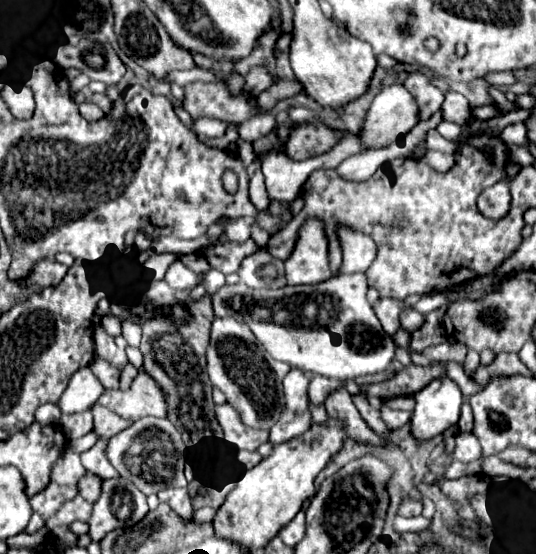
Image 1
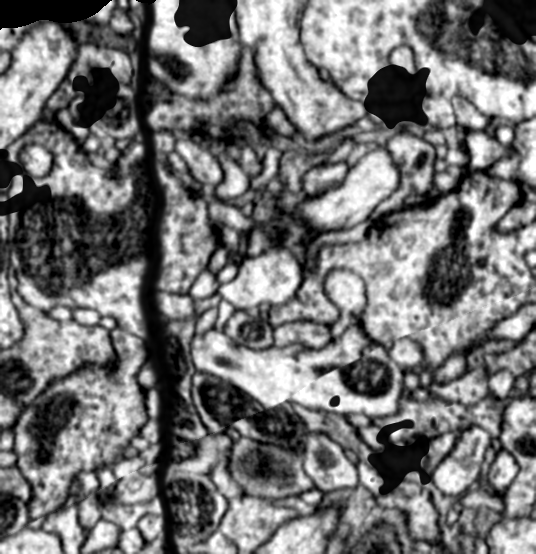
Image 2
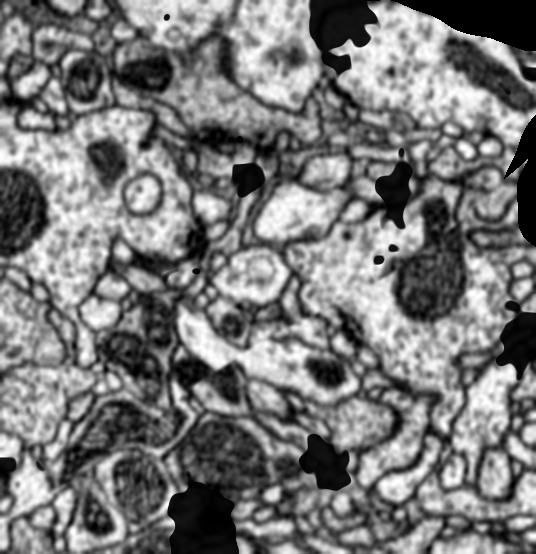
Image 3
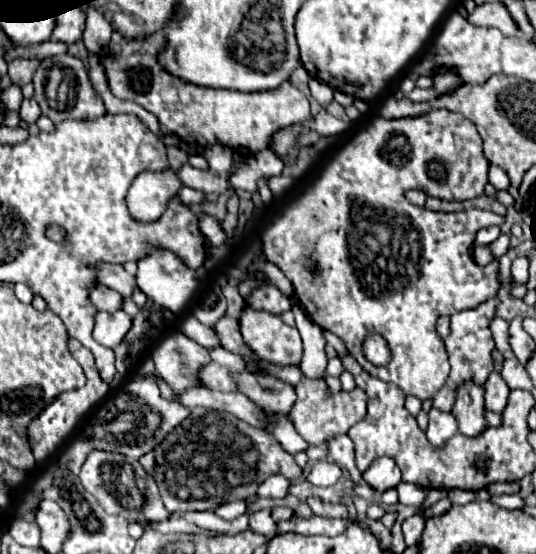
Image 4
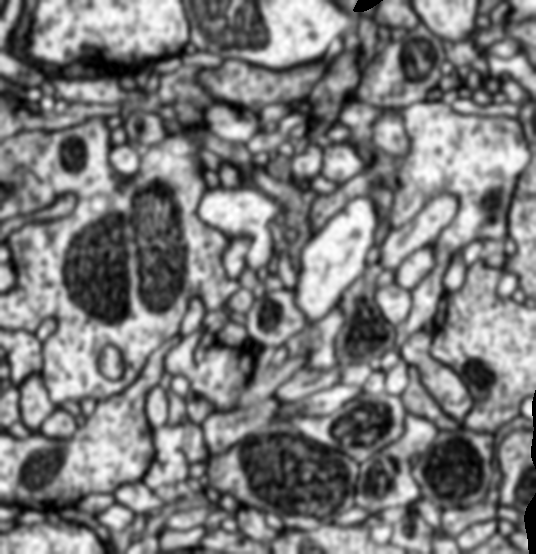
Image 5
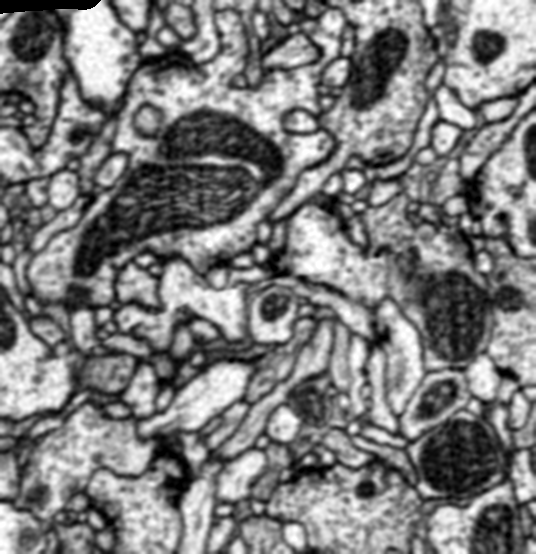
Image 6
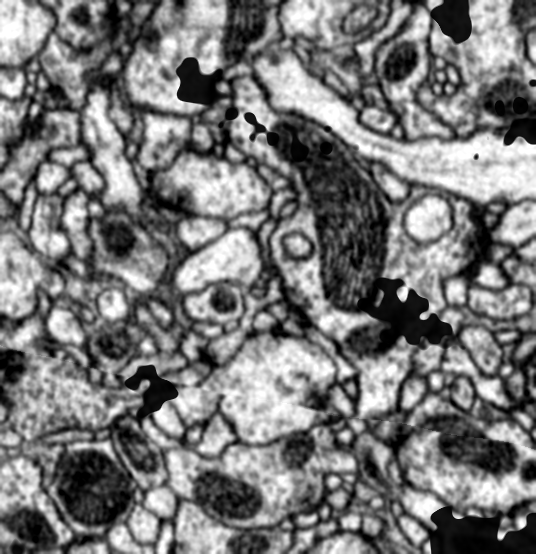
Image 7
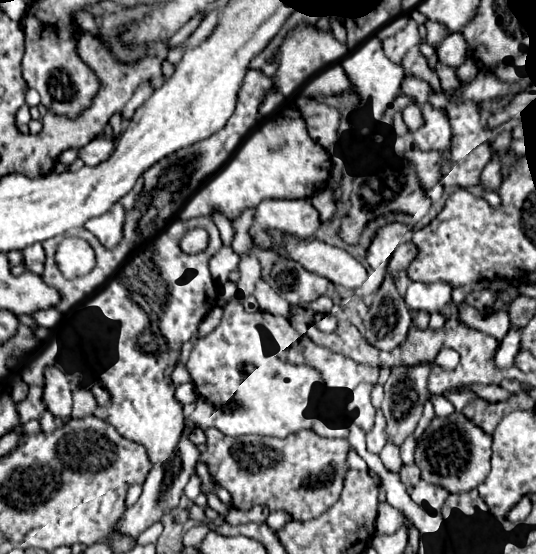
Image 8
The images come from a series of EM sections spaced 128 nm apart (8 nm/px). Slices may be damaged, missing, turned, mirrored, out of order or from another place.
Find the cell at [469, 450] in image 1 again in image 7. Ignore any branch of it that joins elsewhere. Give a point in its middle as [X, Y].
[463, 394]

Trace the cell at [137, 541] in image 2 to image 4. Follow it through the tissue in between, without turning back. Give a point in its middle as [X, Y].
[27, 533]

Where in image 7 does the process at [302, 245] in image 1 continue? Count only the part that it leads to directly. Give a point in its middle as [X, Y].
[276, 377]

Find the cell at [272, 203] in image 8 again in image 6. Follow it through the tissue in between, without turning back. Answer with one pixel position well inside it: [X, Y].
[202, 329]

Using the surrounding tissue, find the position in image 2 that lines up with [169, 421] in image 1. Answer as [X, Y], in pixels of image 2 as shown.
[196, 475]

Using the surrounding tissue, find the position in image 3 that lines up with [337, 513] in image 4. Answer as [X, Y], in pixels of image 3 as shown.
[336, 525]

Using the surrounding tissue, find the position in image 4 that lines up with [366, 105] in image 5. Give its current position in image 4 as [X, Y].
[113, 118]

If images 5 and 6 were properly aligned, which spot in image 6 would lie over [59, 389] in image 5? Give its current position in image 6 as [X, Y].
[317, 76]

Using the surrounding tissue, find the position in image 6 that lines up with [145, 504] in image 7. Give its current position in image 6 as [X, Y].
[471, 404]

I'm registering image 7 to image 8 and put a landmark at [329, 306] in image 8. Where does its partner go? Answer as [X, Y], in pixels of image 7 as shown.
[181, 332]

